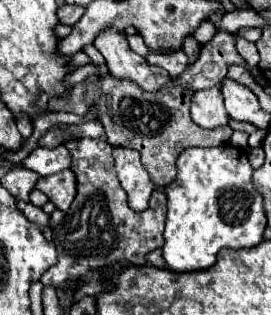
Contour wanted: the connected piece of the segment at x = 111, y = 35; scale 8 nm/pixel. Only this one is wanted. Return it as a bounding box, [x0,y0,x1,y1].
[95,31,173,91]

